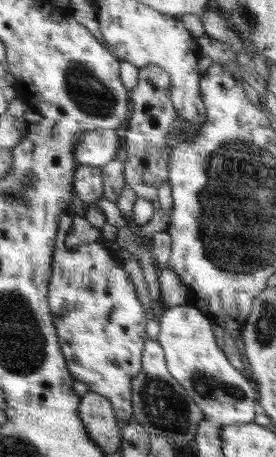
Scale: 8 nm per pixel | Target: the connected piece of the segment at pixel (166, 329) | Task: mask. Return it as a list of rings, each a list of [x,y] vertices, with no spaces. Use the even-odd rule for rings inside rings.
[[[183,304],[168,307],[157,319],[160,323],[157,342],[163,347],[169,374],[185,388],[201,408],[205,419],[215,420],[222,426],[254,422],[258,411],[255,387],[248,375],[237,370],[217,346],[208,316],[189,304]]]

